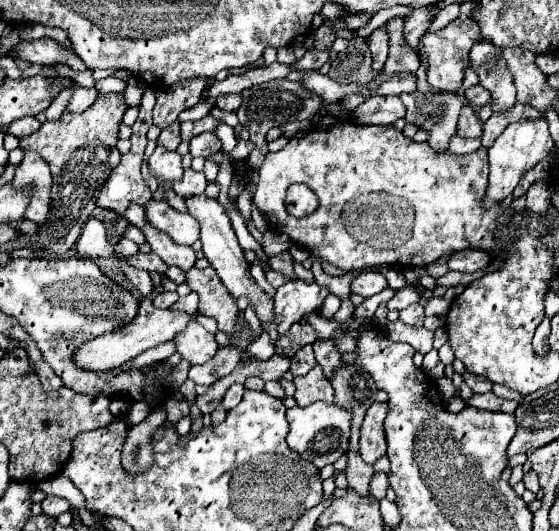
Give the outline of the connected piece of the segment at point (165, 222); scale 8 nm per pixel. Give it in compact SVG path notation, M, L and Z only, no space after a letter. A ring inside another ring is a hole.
M149 200L145 204L145 216L149 226L167 232L177 244L191 246L199 238L199 224L195 218L173 210L167 202Z

